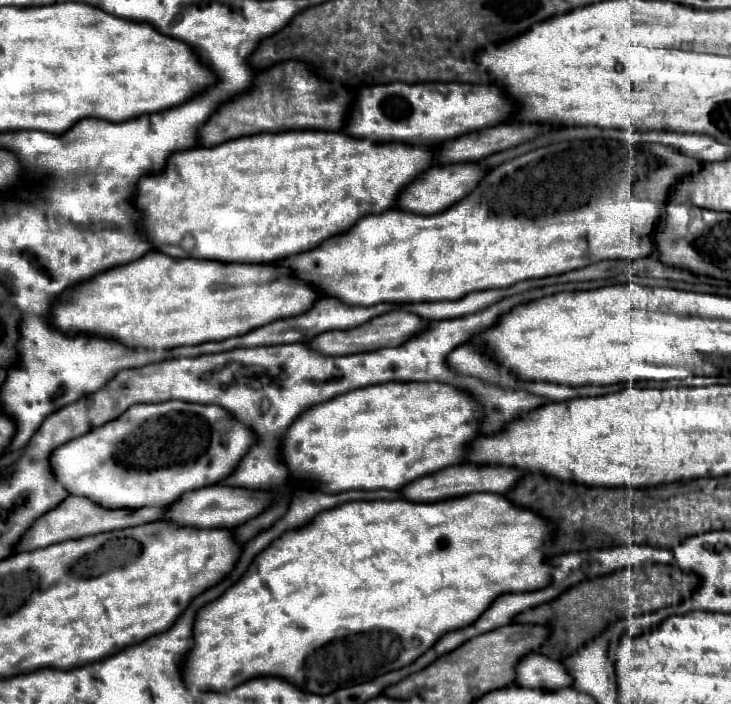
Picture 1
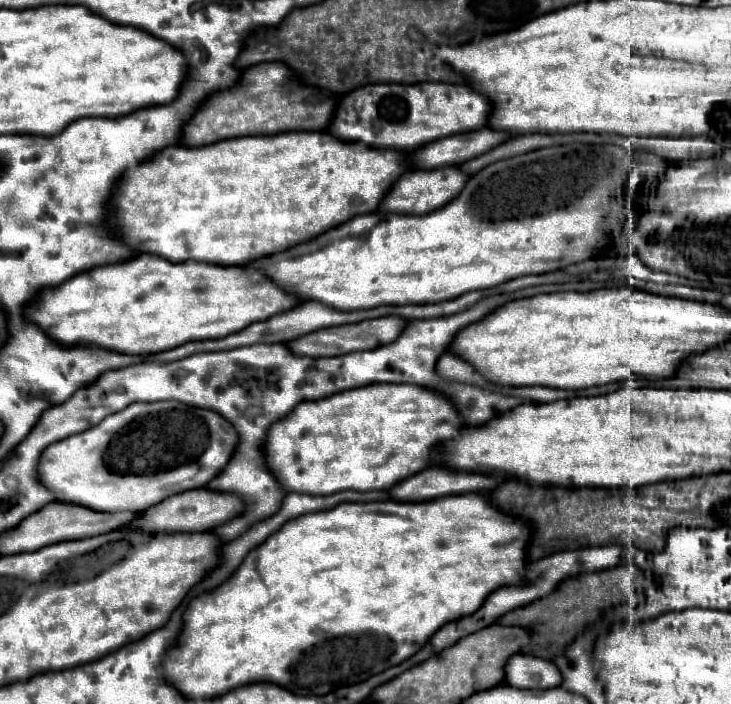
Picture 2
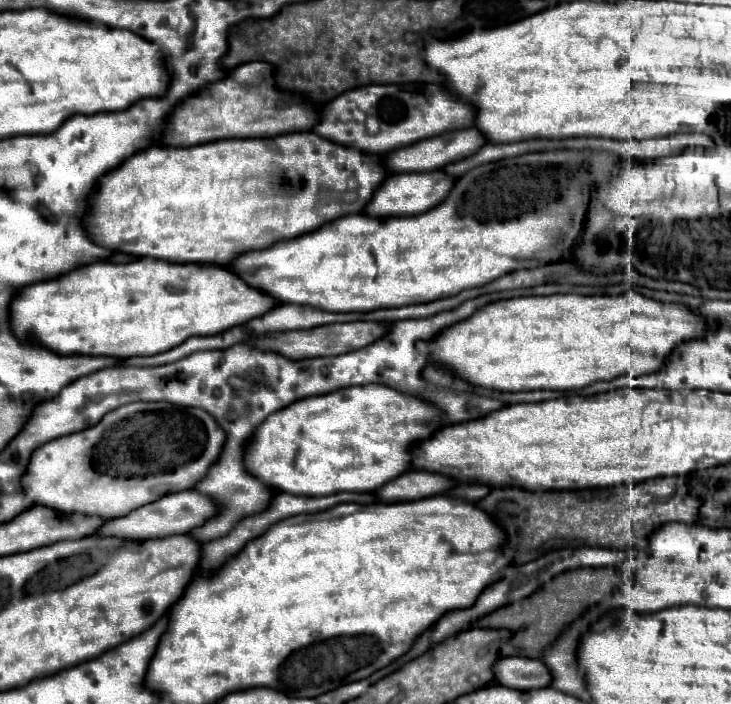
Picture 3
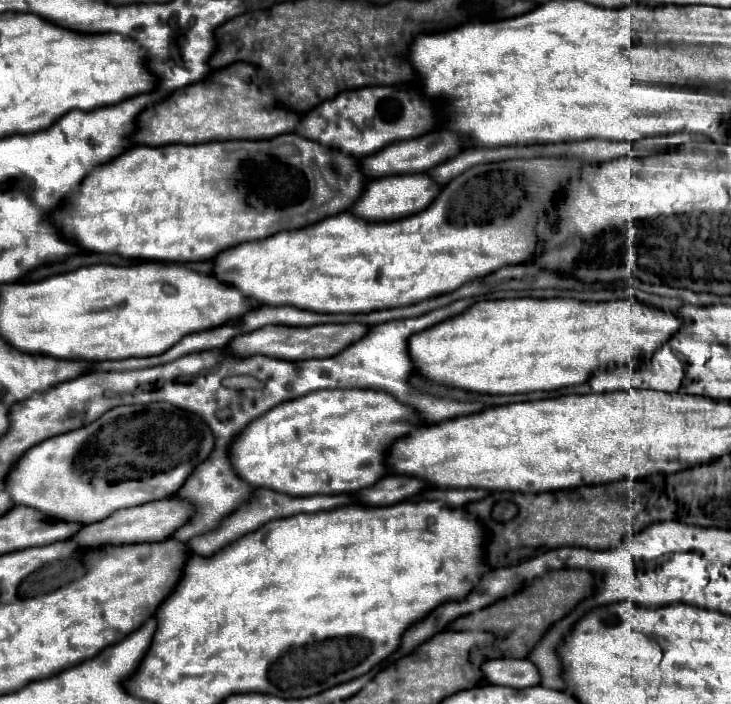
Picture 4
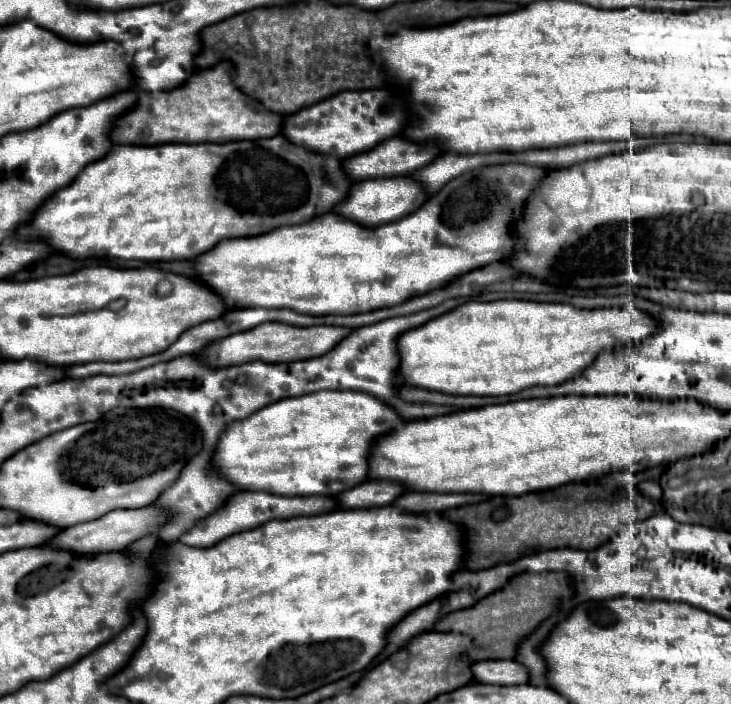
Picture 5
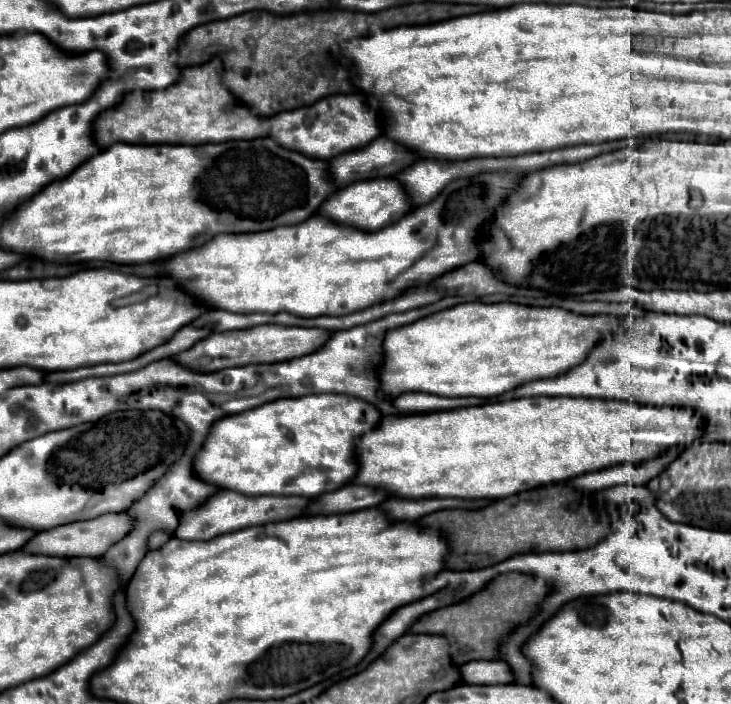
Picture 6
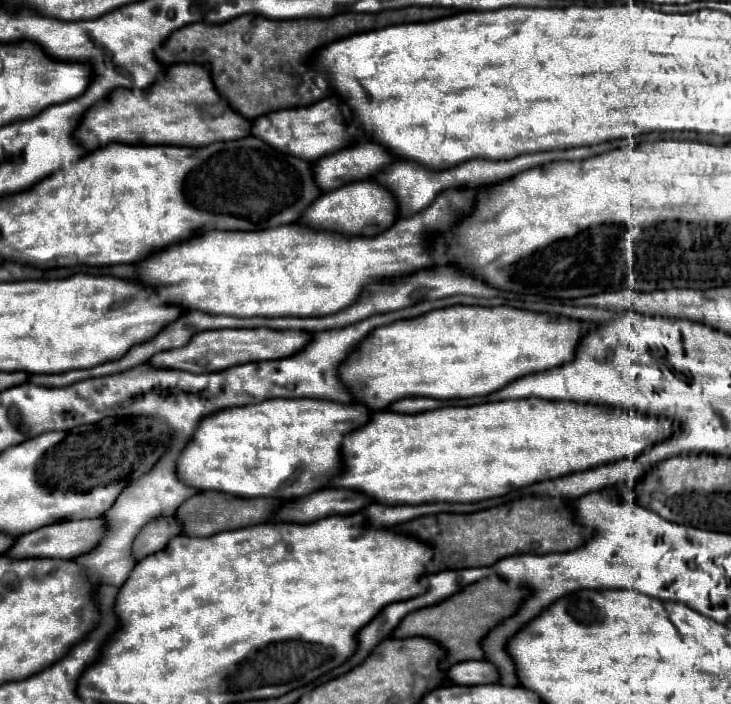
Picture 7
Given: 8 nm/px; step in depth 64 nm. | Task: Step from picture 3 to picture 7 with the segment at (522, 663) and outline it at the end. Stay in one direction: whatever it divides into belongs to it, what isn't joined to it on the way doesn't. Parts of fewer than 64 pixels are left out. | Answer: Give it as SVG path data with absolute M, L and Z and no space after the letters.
M468 660L450 668L448 672L452 684L474 686L474 684L494 684L498 680L498 668L488 660Z

